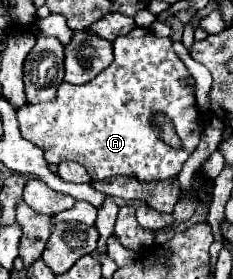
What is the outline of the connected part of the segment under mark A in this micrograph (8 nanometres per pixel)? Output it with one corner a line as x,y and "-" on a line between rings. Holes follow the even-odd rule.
135,28
135,30
131,30
129,34
119,36
119,38
113,42
113,50
115,50
115,60
113,60
113,64
107,66
103,72
99,72
99,76
95,76
91,82
81,84
81,86
71,86
71,84
63,82
63,84
59,86
59,90
57,90
57,100
55,100
55,102
47,102
47,104
25,104
23,108
19,108
19,110
17,110
17,120
19,120
21,134
23,134
23,138
31,140
35,146
43,148
45,160
47,160
49,164
61,164
61,162
65,162
65,160
79,162
81,166
85,166
85,170
89,172
91,180
105,180
105,178
109,178
109,176
119,176
119,174
137,176
139,180
147,180
147,182
149,182
149,180
165,180
165,178
171,178
171,176
179,174
183,162
185,162
185,160
189,158
189,154
197,148
199,136
201,136
201,130
203,130
203,120
201,120
201,116
199,116
199,110
195,108
193,90
181,82
185,76
189,76
189,70
185,68
183,60
181,60
181,58
175,54
175,50
171,48
171,38
157,38
149,28
-
157,114
161,114
161,116
165,116
165,118
169,118
169,120
173,122
175,132
177,132
177,136
179,136
181,142
183,142
181,148
171,148
171,146
167,146
167,144
161,140
161,128
155,126
155,122
153,122

